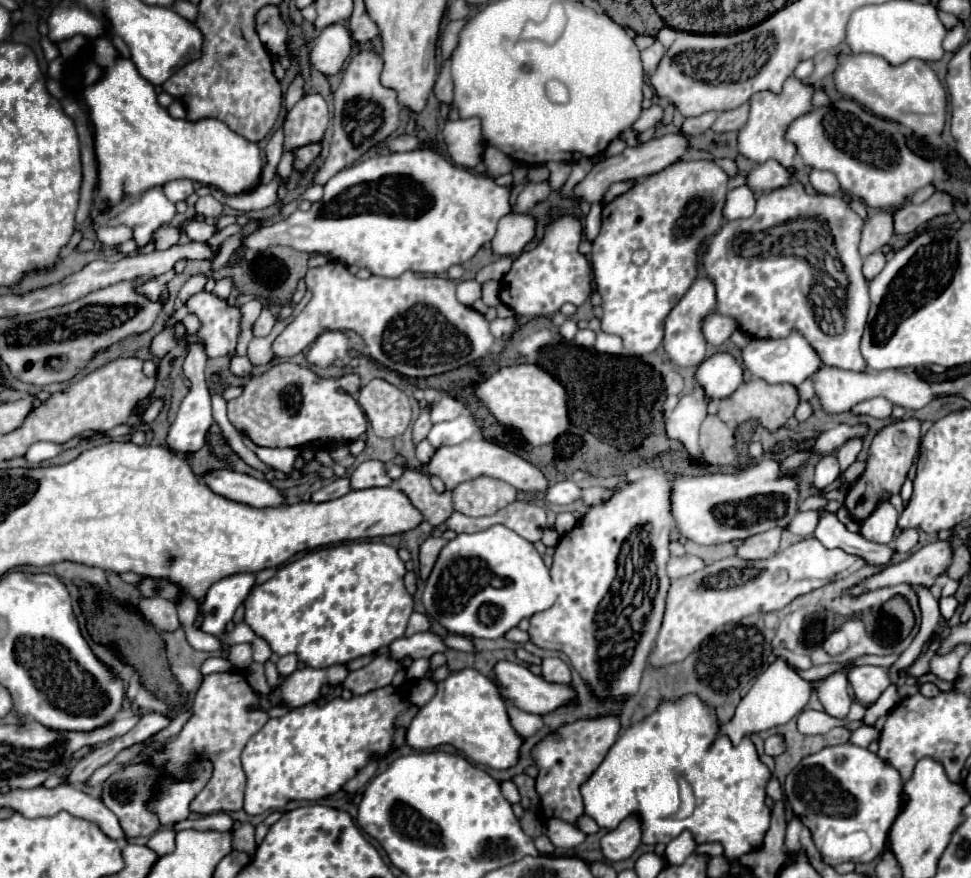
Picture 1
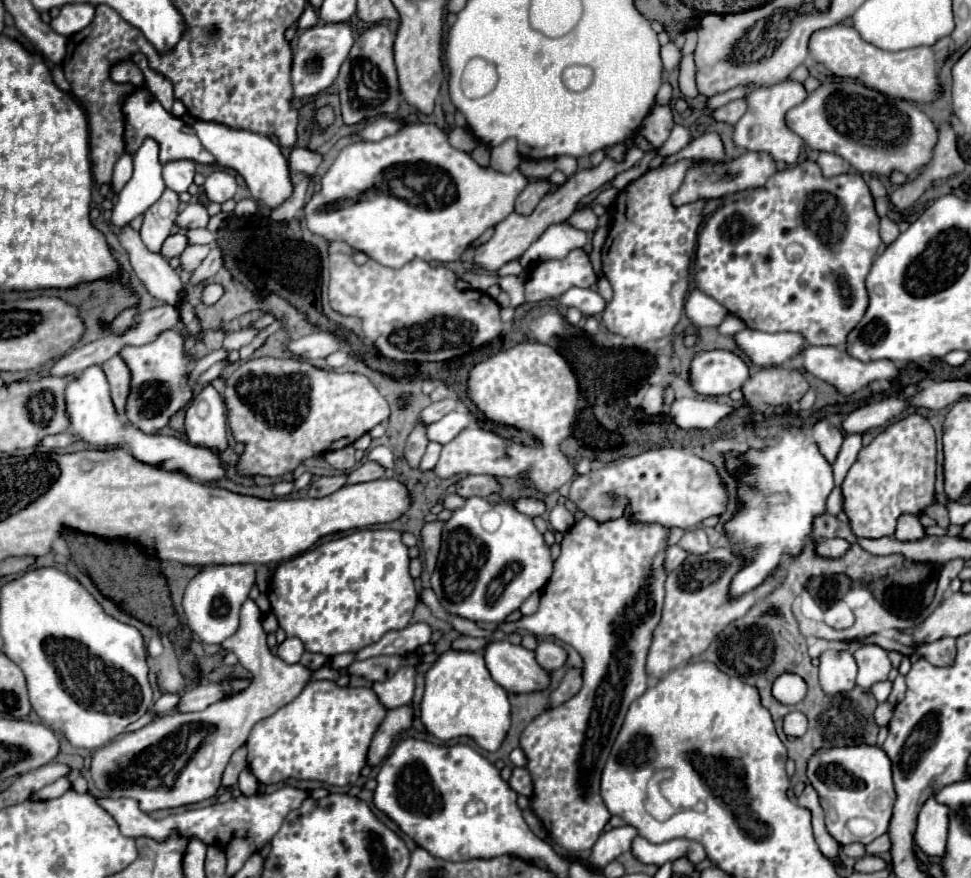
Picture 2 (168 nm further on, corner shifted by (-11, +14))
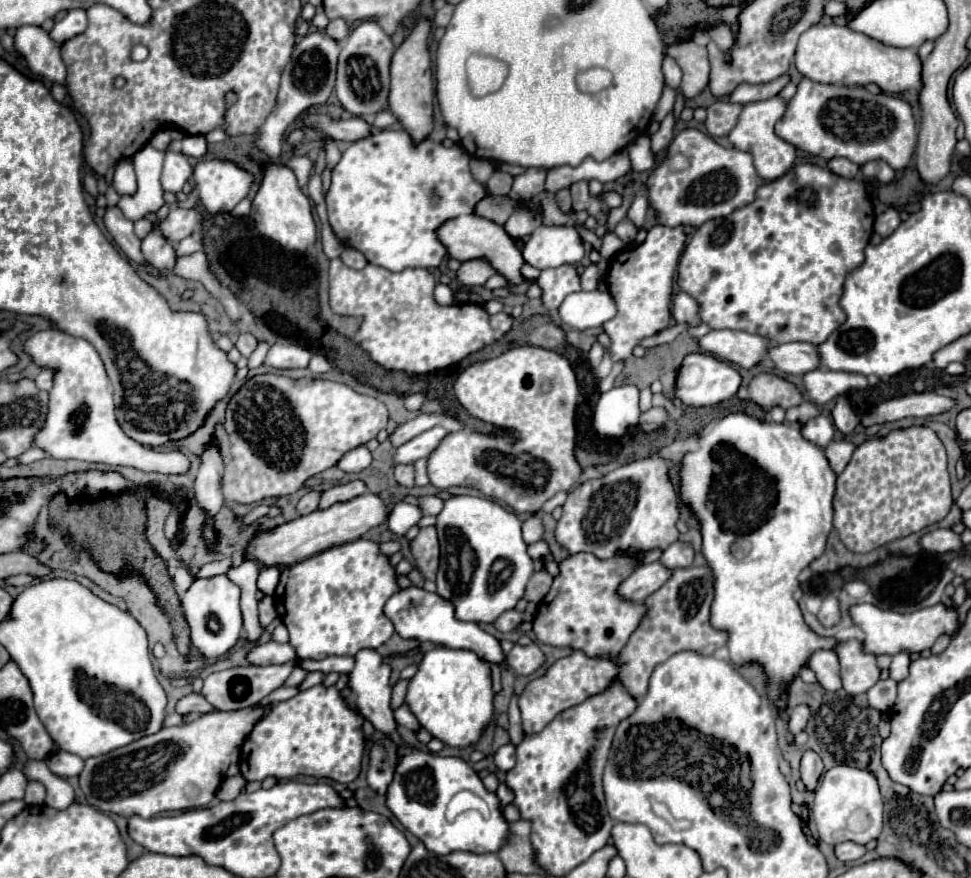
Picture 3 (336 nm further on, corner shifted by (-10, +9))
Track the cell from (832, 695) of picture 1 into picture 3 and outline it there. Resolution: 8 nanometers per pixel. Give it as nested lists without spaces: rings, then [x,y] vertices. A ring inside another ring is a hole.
[[[816,650],[808,662],[808,666],[814,670],[818,684],[828,690],[836,692],[842,688],[840,682],[840,660],[836,658],[836,652],[832,650]]]

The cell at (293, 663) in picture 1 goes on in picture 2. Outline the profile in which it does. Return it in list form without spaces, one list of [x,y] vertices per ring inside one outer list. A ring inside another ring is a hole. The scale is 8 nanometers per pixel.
[[[287,637],[283,643],[277,645],[277,657],[285,663],[297,663],[303,655],[303,643],[297,637]]]

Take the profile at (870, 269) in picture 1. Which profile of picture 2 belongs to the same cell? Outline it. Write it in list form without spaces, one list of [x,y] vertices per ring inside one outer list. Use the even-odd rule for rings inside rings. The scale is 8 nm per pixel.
[[[883,217],[883,219],[881,219],[881,239],[883,239],[883,243],[885,243],[885,245],[893,243],[893,241],[897,239],[897,235],[899,235],[897,223],[891,221],[889,217]]]

